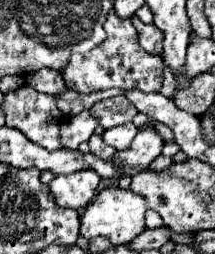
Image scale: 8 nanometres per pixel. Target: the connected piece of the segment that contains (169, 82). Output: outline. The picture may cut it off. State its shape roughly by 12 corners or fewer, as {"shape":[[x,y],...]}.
{"shape":[[165,63],[160,93],[172,98],[176,82],[171,68]]}

